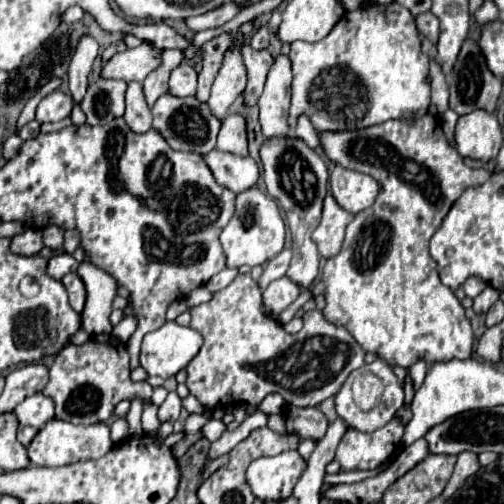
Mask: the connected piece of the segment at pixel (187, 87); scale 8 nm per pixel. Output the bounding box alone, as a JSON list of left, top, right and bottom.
[169,62,197,96]

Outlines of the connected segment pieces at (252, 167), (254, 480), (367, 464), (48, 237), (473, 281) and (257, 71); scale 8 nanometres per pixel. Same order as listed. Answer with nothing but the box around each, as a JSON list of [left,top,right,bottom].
[[203,150,259,192],[247,450,305,502],[335,420,403,472],[43,226,63,250],[463,278,487,298],[241,44,273,104]]

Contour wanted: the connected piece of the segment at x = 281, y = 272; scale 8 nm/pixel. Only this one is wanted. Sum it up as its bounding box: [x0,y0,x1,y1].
[259,250,293,288]

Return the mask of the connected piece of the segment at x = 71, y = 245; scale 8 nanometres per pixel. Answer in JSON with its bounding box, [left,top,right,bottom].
[65,230,79,254]

